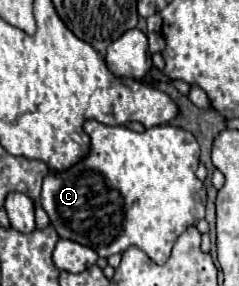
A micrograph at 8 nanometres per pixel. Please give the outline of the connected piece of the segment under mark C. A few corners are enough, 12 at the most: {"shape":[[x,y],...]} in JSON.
{"shape":[[86,120],[44,178],[60,238],[156,264],[204,218],[188,130]]}

